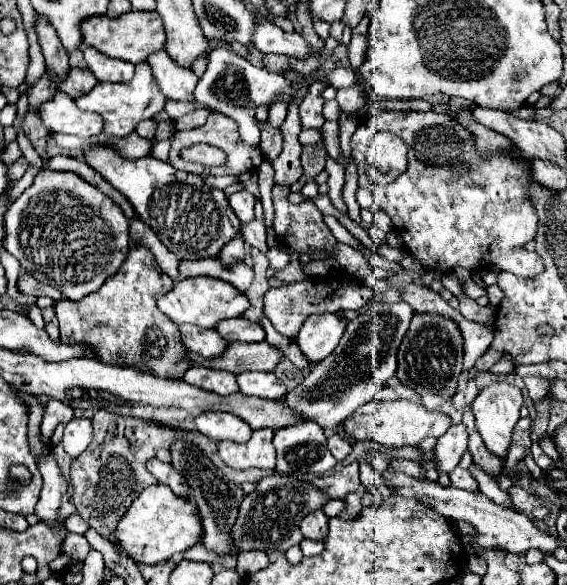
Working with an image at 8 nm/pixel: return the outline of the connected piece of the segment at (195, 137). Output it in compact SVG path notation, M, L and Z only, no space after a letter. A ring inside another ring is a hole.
M210 113L206 123L202 127L196 127L196 129L188 129L188 131L176 131L172 135L172 149L170 149L170 159L168 163L174 167L174 169L180 169L180 171L186 171L188 173L196 175L242 175L242 173L248 173L248 171L256 171L260 167L260 163L264 161L264 155L260 151L258 145L248 145L240 139L238 131L232 131L232 119L230 117L222 117L220 113ZM194 143L210 143L210 145L216 145L218 149L222 149L226 155L228 155L228 161L224 167L204 167L203 165L192 163L188 161L182 161L180 159L180 149L182 145L194 145Z

